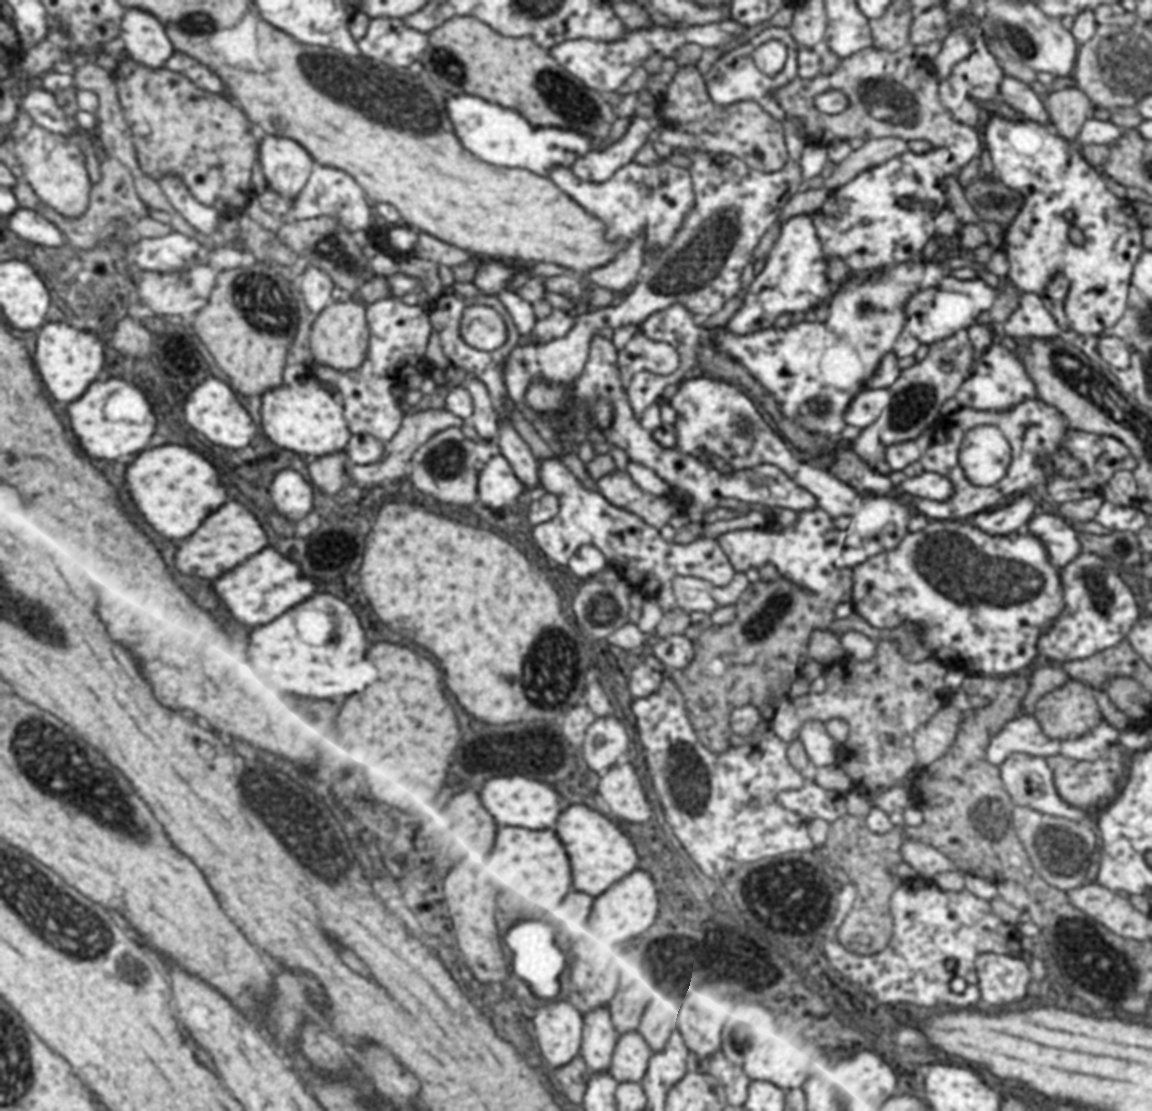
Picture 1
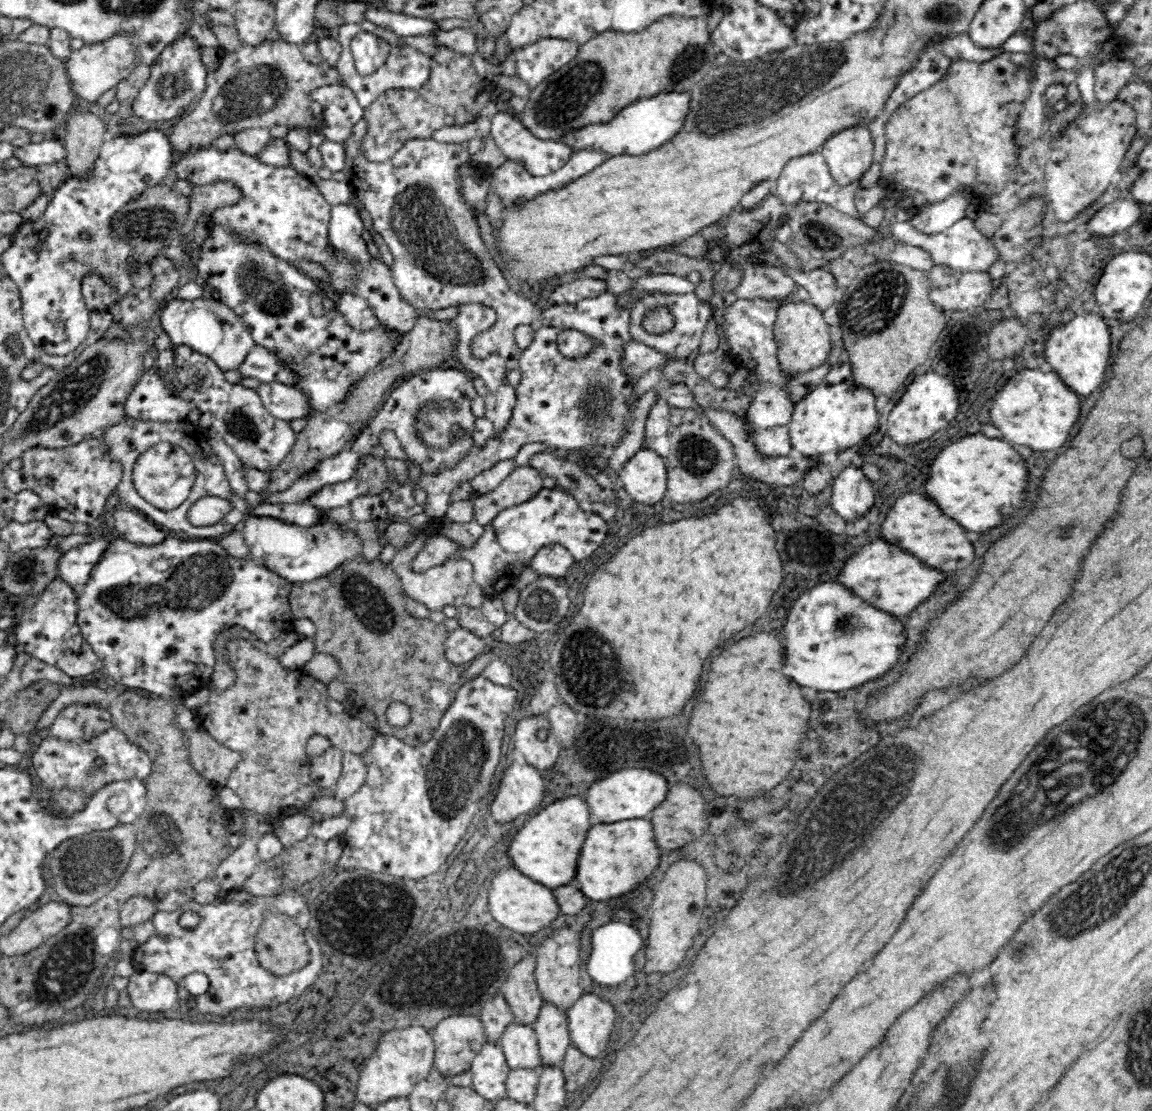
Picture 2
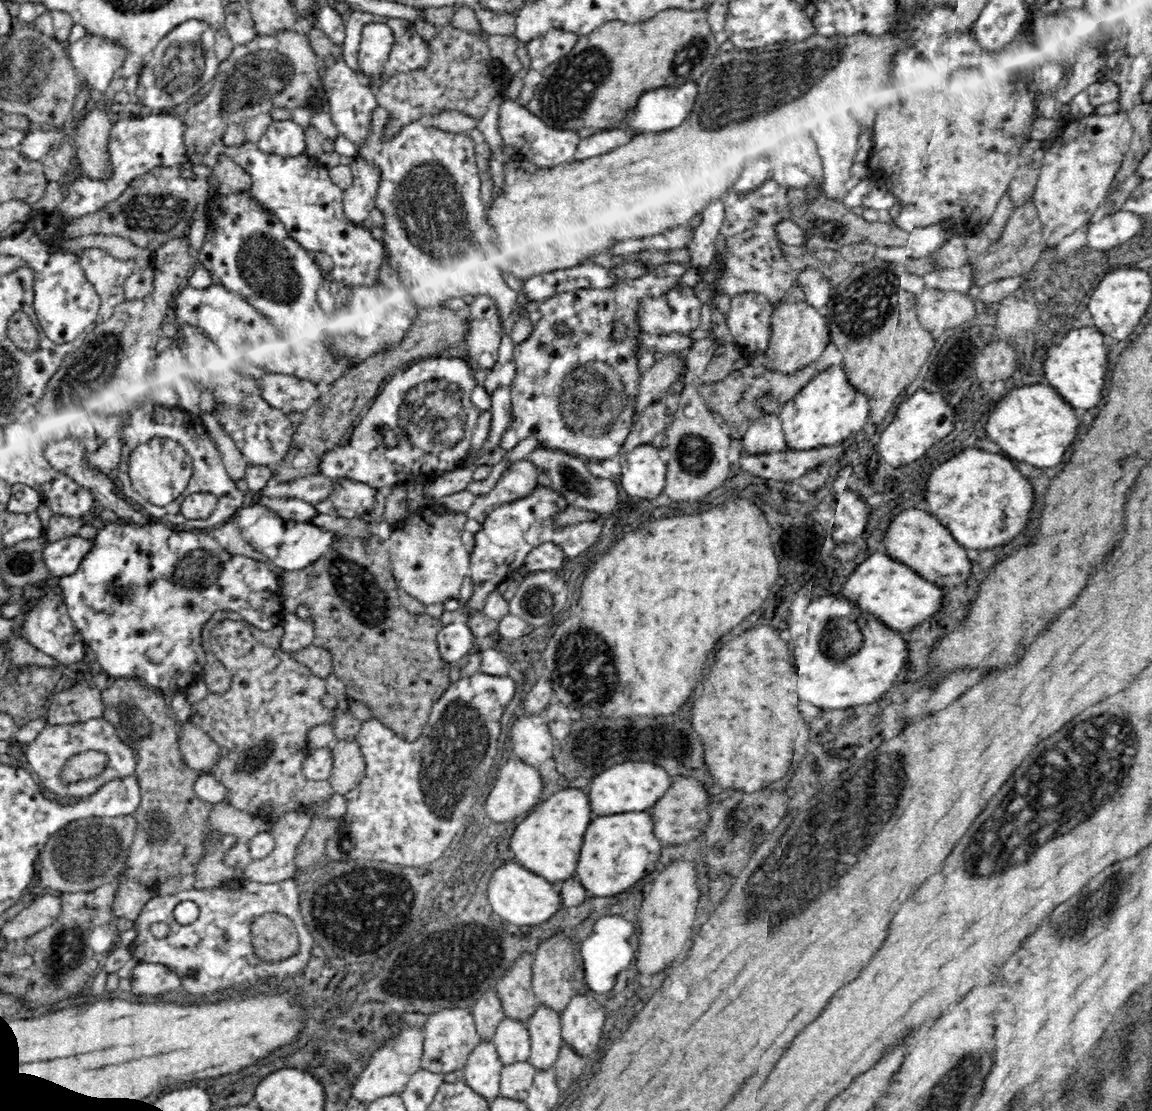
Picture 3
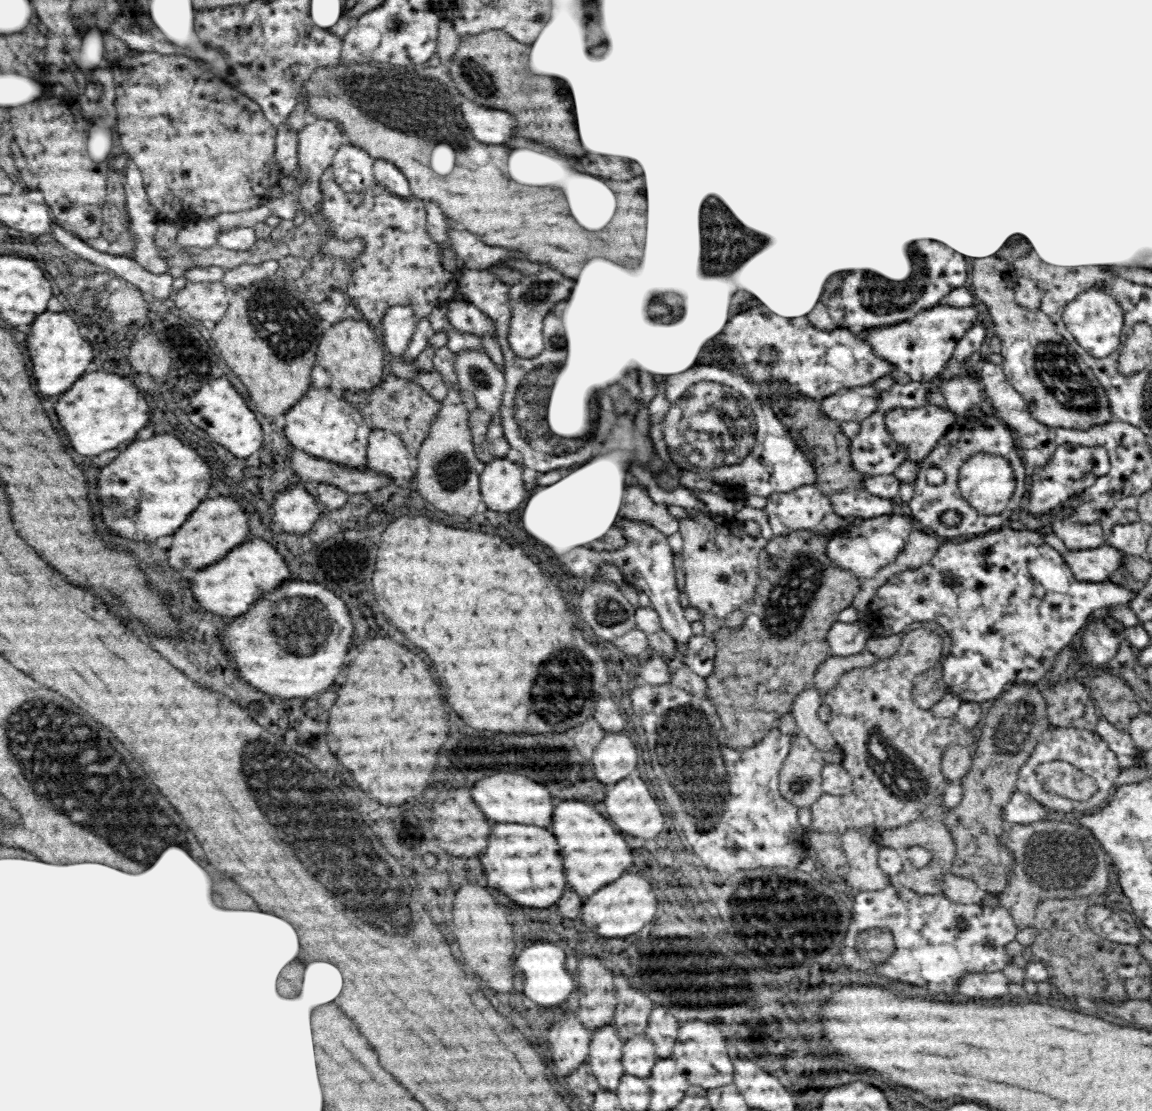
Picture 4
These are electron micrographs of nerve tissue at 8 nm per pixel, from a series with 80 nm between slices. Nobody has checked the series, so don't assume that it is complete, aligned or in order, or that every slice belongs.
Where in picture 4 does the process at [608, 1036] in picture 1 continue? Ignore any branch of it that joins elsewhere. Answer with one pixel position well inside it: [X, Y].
[606, 1052]

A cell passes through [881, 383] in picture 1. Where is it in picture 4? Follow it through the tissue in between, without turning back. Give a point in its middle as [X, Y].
[775, 345]

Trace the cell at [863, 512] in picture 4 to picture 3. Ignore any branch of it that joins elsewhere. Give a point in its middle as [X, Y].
[314, 490]

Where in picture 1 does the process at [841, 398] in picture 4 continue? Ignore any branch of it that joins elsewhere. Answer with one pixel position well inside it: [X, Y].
[864, 409]

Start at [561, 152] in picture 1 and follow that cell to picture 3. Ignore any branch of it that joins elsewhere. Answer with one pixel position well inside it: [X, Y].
[663, 108]

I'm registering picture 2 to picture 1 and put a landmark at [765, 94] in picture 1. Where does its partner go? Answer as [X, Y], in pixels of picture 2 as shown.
[376, 85]

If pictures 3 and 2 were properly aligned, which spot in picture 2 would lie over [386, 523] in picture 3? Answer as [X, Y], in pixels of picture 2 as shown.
[390, 532]

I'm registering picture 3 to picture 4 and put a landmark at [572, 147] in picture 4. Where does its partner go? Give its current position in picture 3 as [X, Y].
[588, 132]

